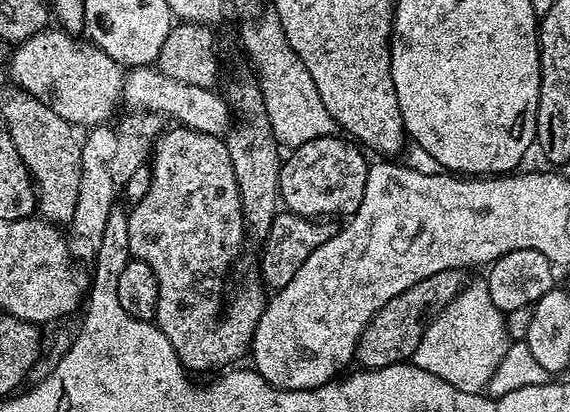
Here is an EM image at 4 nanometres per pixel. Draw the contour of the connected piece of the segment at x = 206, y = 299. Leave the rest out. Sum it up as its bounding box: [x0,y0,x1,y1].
[127,125,269,372]

